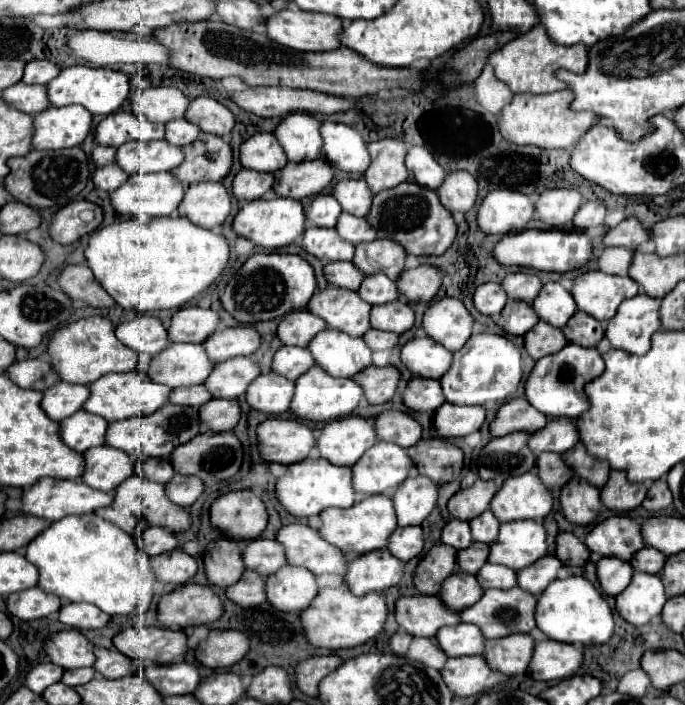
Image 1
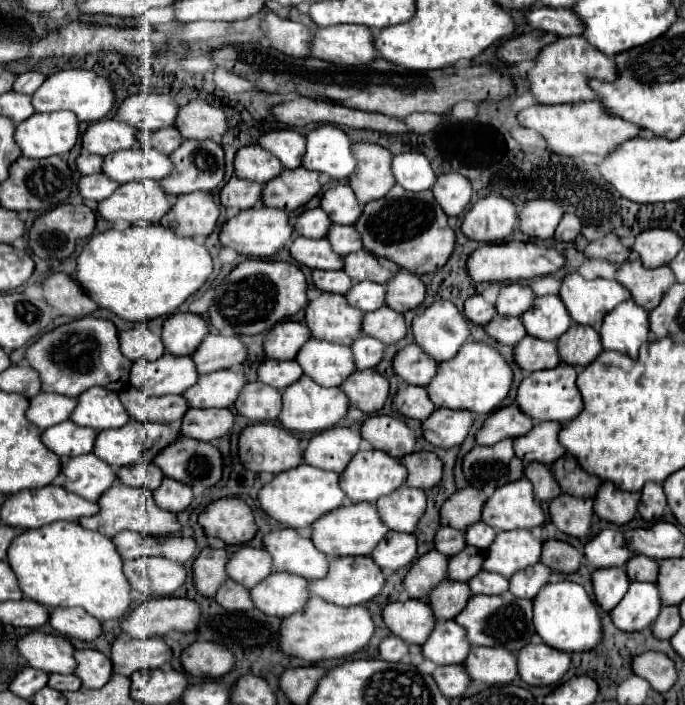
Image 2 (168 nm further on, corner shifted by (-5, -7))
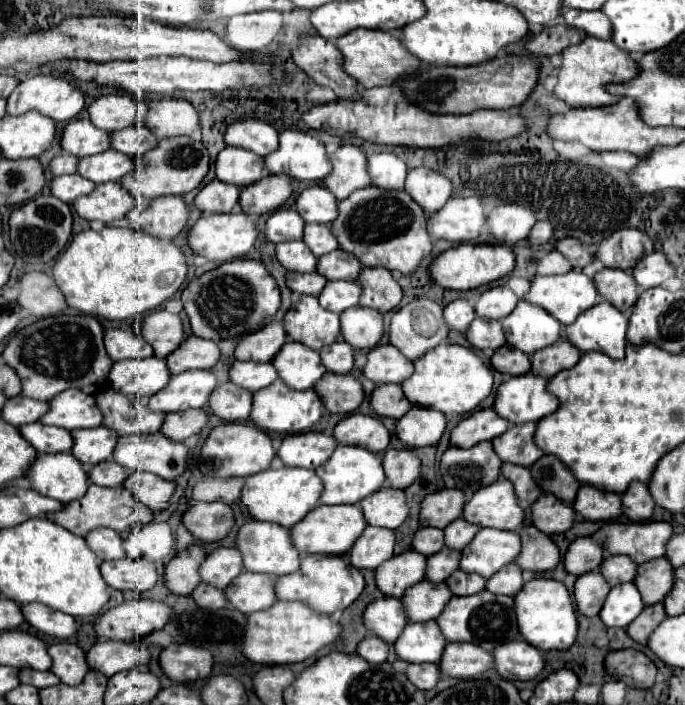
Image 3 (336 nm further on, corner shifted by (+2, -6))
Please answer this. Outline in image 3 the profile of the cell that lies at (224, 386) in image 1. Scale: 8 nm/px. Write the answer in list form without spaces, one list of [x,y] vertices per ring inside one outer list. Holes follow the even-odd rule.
[[[191,370],[175,374],[169,384],[149,400],[139,398],[137,404],[153,412],[183,412],[189,408],[205,408],[209,396],[217,388],[217,378],[209,370]]]

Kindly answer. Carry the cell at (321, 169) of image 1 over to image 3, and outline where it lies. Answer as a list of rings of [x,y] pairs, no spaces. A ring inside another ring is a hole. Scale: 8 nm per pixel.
[[[265,176],[241,190],[239,204],[249,216],[275,212],[291,198],[293,182],[293,176]]]

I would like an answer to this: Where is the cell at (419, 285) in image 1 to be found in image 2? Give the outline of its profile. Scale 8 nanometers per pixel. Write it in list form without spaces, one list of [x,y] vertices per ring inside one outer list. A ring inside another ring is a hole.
[[[400,269],[388,283],[386,283],[386,305],[398,313],[406,313],[416,309],[424,301],[426,289],[418,275]]]

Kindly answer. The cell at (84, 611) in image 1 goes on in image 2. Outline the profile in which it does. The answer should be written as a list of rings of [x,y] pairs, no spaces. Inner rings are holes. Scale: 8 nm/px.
[[[52,609],[48,623],[68,639],[94,641],[102,633],[102,623],[88,617],[84,609]]]

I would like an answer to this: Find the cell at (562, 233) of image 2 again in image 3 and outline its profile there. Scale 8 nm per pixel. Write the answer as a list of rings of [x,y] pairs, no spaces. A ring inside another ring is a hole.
[[[545,220],[545,222],[537,222],[537,224],[533,226],[533,230],[529,232],[529,238],[527,238],[527,240],[529,240],[533,246],[537,246],[537,244],[549,242],[551,236],[553,236],[553,226],[551,226],[549,220]]]

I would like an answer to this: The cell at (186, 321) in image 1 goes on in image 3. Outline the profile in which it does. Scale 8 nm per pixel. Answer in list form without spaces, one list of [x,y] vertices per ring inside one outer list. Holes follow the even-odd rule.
[[[167,310],[151,312],[141,321],[140,335],[153,346],[157,358],[167,358],[185,340],[185,330],[179,314]]]

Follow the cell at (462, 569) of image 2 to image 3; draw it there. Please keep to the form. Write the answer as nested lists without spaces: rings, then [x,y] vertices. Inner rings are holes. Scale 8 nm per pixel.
[[[443,548],[441,552],[427,558],[427,578],[435,582],[445,582],[455,570],[459,570],[461,550]]]

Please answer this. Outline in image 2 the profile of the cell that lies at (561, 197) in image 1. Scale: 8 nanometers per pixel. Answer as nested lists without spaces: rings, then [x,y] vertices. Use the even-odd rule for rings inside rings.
[[[546,199],[526,201],[524,207],[518,211],[518,231],[528,237],[538,239],[552,239],[556,225],[560,223],[564,211],[558,203]]]

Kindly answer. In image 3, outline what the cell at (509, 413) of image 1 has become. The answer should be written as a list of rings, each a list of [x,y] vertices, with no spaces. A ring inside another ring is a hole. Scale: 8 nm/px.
[[[493,408],[477,410],[463,418],[451,432],[451,444],[459,448],[471,448],[483,440],[493,440],[507,432],[509,422],[503,420]]]

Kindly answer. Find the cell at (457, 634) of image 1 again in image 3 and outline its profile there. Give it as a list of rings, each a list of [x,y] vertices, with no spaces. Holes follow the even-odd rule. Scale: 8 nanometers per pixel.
[[[435,620],[409,624],[395,642],[395,650],[405,662],[439,662],[447,642]]]

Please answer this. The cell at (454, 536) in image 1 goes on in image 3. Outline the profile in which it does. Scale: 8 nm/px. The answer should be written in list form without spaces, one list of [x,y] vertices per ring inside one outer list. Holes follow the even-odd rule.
[[[421,528],[413,538],[413,548],[425,556],[437,554],[445,546],[441,528]]]

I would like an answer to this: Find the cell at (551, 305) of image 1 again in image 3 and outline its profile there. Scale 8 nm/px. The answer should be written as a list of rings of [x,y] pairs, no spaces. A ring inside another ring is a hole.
[[[519,300],[517,308],[501,324],[507,344],[529,354],[553,344],[561,336],[561,324],[549,312],[543,312],[541,306],[527,300]]]

